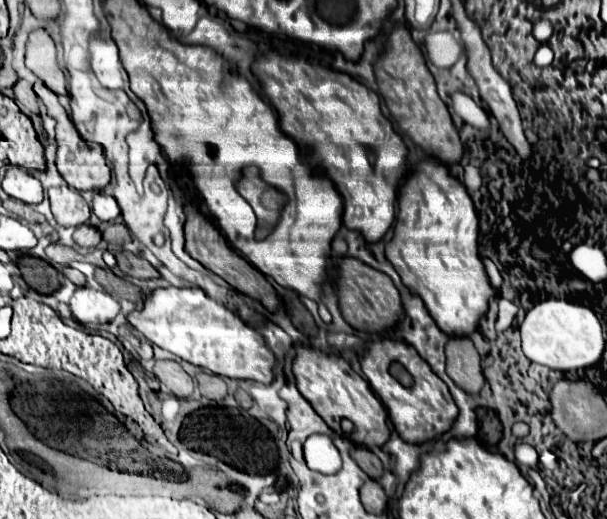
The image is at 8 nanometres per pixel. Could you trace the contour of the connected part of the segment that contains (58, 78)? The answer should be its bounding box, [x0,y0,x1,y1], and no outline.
[25,29,67,95]

